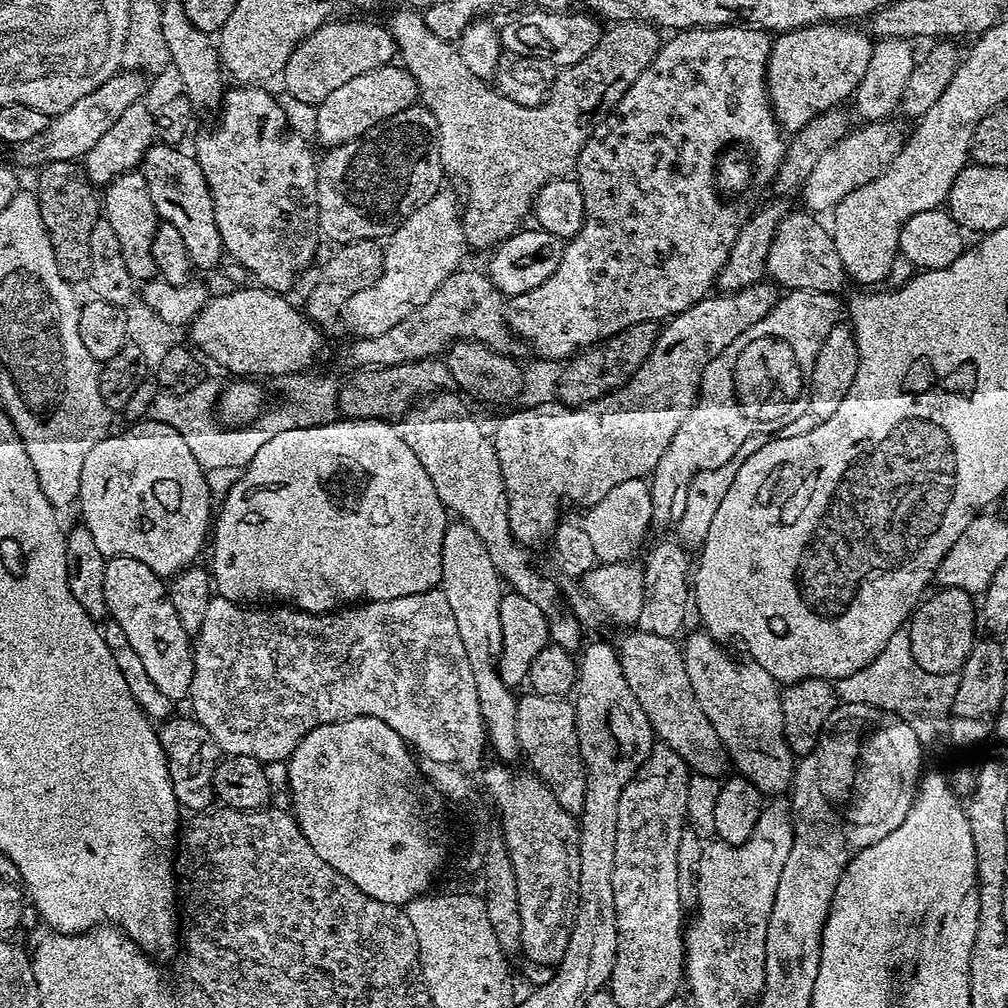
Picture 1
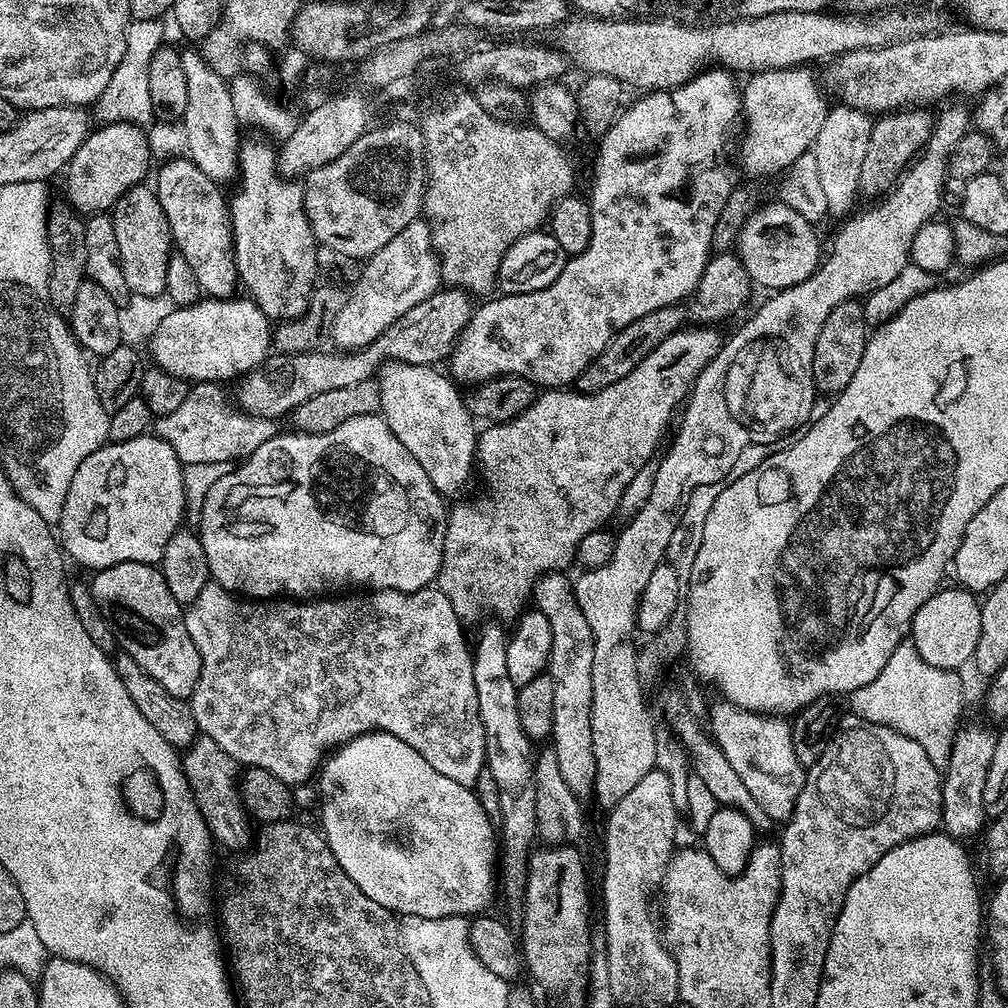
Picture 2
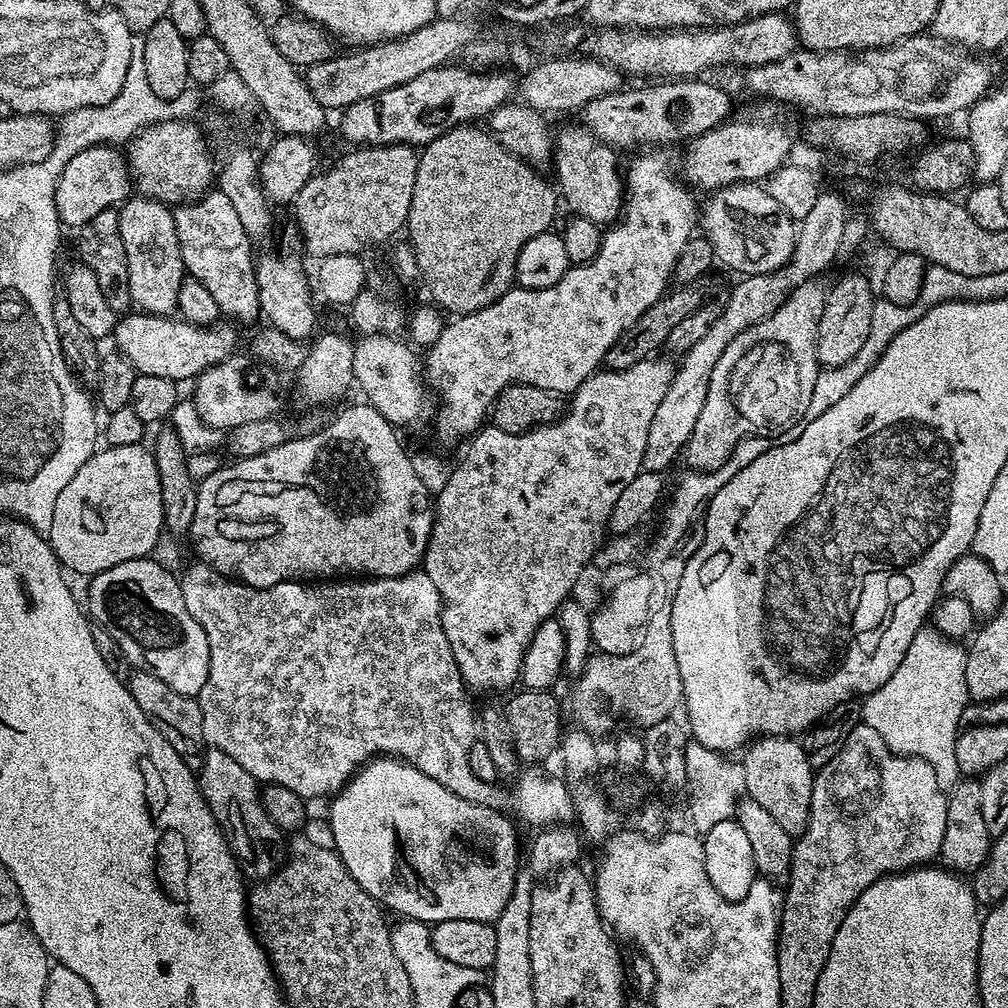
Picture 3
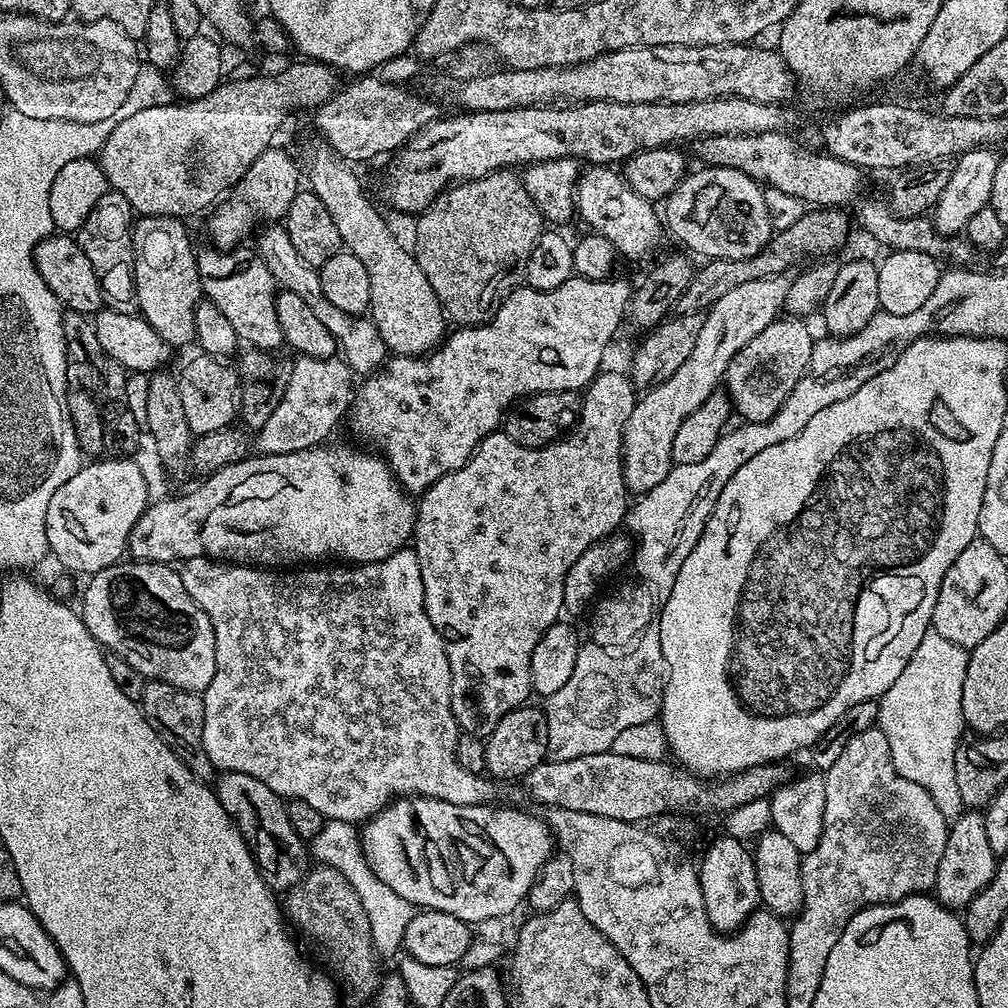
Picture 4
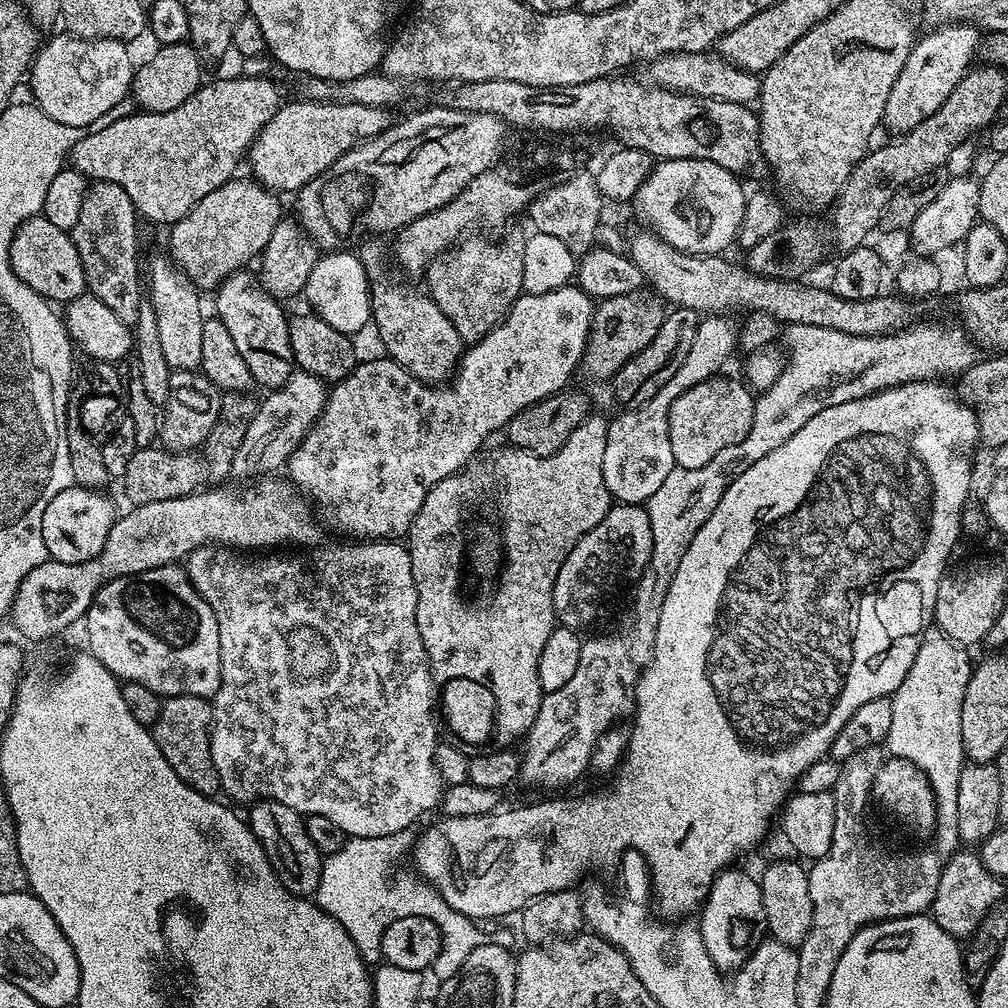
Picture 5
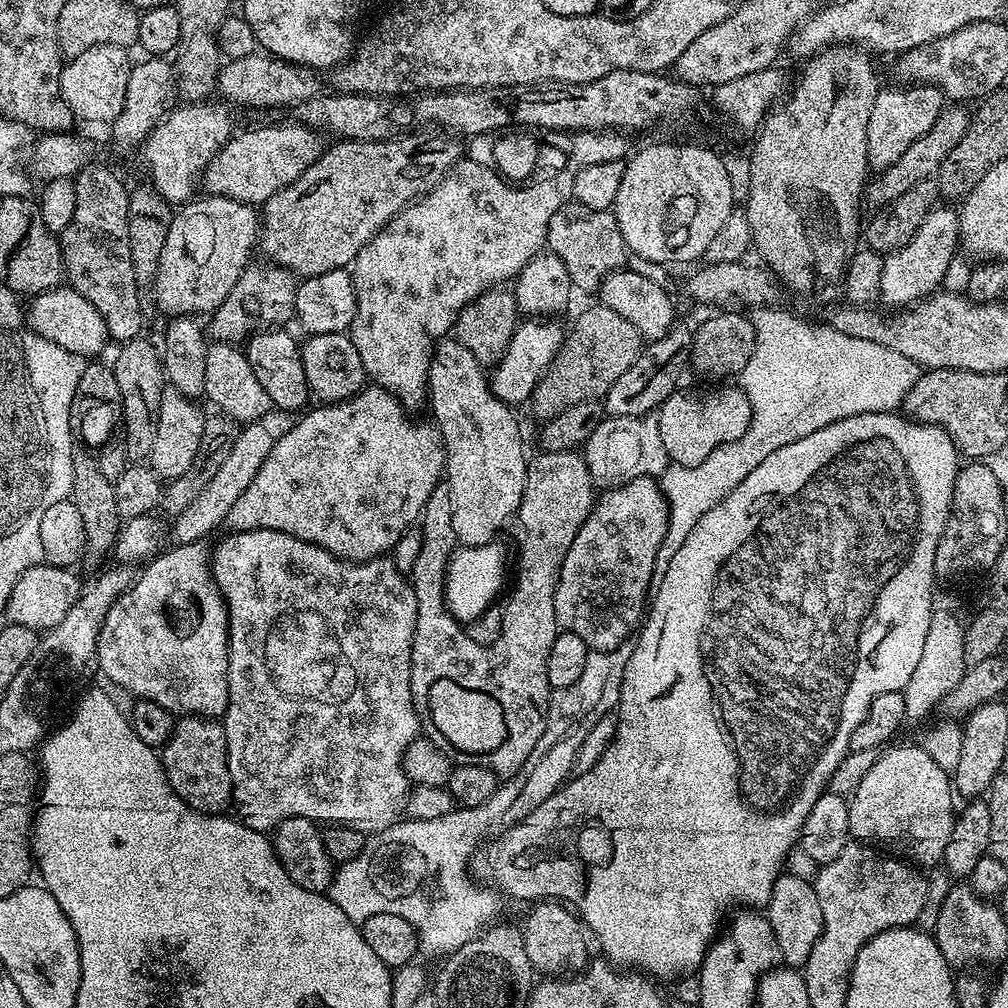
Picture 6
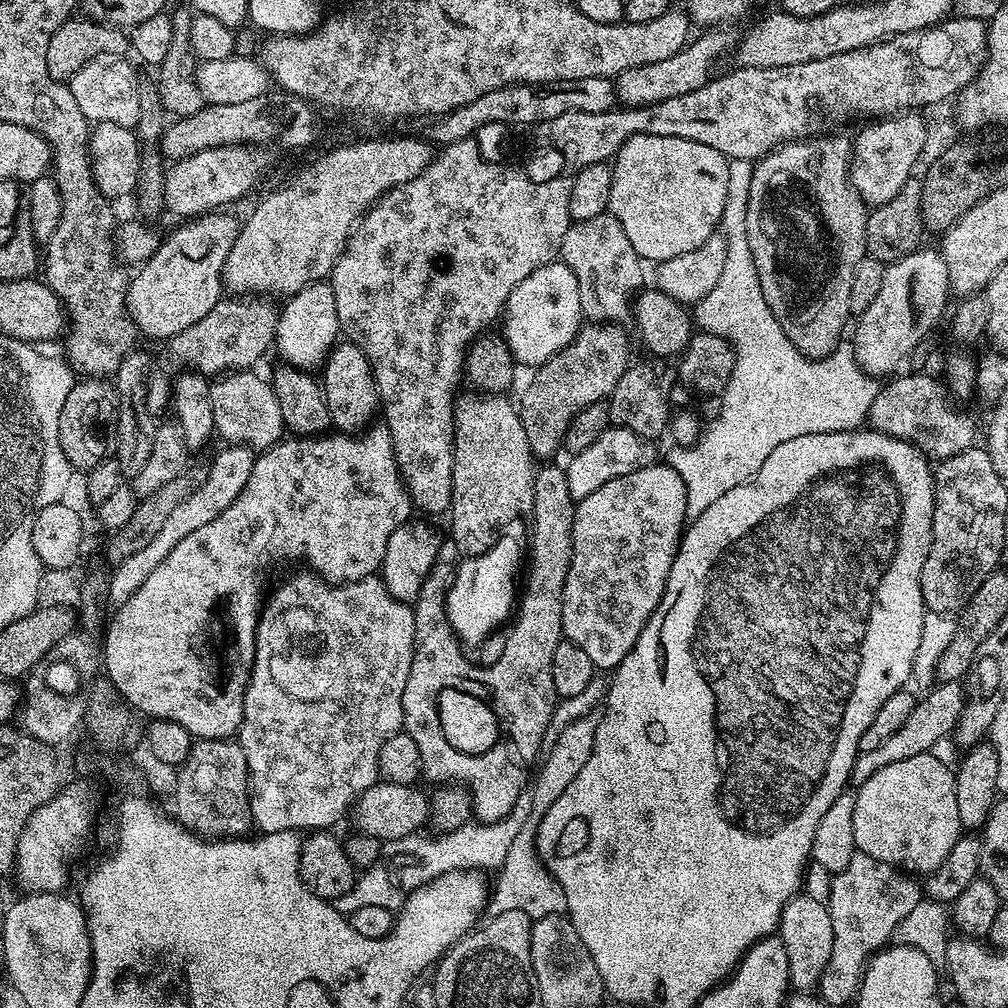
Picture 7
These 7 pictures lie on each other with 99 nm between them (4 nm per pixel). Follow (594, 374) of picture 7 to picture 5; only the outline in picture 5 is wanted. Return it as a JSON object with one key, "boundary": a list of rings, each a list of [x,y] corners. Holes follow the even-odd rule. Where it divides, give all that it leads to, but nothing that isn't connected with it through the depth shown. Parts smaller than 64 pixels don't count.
{"boundary":[[[633,294],[630,296],[615,296],[599,301],[592,313],[592,326],[588,335],[588,345],[582,361],[583,371],[604,380],[615,377],[616,371],[634,354],[646,350],[650,342],[654,342],[654,334],[662,327],[666,315],[666,304],[656,294]]]}

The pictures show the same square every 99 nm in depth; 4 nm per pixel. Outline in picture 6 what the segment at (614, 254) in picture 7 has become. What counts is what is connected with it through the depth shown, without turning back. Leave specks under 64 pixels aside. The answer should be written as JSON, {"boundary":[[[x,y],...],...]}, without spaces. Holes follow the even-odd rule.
{"boundary":[[[575,202],[563,204],[550,218],[546,248],[551,255],[562,258],[562,264],[572,279],[573,289],[595,293],[611,272],[625,267],[624,259],[629,259],[628,247],[624,245],[622,230],[616,221],[615,211],[590,210]]]}

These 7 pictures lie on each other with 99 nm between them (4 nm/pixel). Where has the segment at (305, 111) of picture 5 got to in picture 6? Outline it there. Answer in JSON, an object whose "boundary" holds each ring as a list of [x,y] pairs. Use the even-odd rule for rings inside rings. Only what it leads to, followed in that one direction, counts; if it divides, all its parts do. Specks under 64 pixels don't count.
{"boundary":[[[299,122],[268,124],[249,132],[237,131],[208,165],[208,171],[202,177],[203,191],[209,196],[225,196],[244,204],[263,206],[270,197],[278,194],[278,190],[290,186],[314,166],[322,151],[320,140],[321,133]]]}

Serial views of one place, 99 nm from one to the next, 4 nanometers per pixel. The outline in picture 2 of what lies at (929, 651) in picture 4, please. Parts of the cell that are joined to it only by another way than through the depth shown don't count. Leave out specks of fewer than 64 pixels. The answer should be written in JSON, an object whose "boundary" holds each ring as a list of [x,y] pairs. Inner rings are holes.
{"boundary":[[[905,638],[894,650],[894,654],[890,654],[886,666],[882,666],[882,674],[878,674],[874,682],[847,693],[846,704],[847,707],[848,704],[852,707],[852,712],[856,715],[853,717],[863,718],[875,724],[885,724],[906,734],[908,738],[914,738],[914,742],[918,742],[918,746],[926,750],[930,762],[934,762],[934,766],[942,770],[950,762],[950,750],[954,746],[956,729],[962,723],[960,711],[964,708],[964,684],[960,681],[959,675],[961,675],[959,671],[939,669],[924,661],[922,655],[918,654],[914,642],[910,638]],[[908,682],[916,690],[916,710],[922,714],[916,716],[900,714],[902,710],[894,708],[892,702],[888,700],[882,702],[880,698],[884,690],[888,694],[892,692],[892,686],[906,688]]]}

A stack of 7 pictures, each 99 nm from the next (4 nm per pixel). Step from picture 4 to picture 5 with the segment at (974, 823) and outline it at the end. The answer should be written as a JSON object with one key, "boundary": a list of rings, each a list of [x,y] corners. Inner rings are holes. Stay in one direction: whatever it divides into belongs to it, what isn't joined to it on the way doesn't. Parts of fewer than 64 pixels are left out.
{"boundary":[[[957,850],[953,856],[943,861],[938,878],[938,894],[934,894],[934,902],[930,915],[946,934],[957,938],[972,937],[979,924],[993,907],[1005,899],[1001,877],[990,874],[982,864],[979,851]]]}

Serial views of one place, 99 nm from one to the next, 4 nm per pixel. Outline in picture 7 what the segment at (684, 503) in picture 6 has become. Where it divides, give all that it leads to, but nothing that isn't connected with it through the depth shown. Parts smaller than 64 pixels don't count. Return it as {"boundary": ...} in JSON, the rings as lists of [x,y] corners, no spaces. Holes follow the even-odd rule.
{"boundary":[[[729,160],[728,185],[726,186],[726,206],[722,210],[719,231],[726,238],[726,263],[714,290],[706,294],[694,308],[694,324],[701,332],[721,336],[727,340],[735,352],[733,372],[728,385],[719,397],[720,413],[699,433],[699,439],[691,447],[673,447],[670,463],[686,486],[686,514],[694,521],[702,510],[722,498],[726,490],[742,486],[762,470],[762,462],[790,438],[802,438],[802,434],[830,434],[831,432],[854,432],[867,421],[870,406],[881,390],[877,377],[860,367],[851,347],[841,346],[832,351],[831,356],[821,360],[811,360],[803,356],[786,338],[786,330],[778,326],[778,318],[770,314],[766,298],[762,298],[762,285],[758,282],[758,270],[754,270],[754,254],[750,254],[750,242],[746,242],[746,202],[750,198],[750,178],[753,161]]]}

